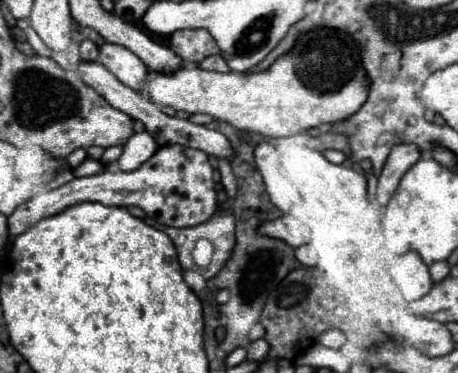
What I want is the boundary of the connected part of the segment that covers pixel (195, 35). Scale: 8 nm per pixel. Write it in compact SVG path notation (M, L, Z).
M182 29L170 35L170 49L186 63L200 63L208 55L220 53L220 47L204 29Z

